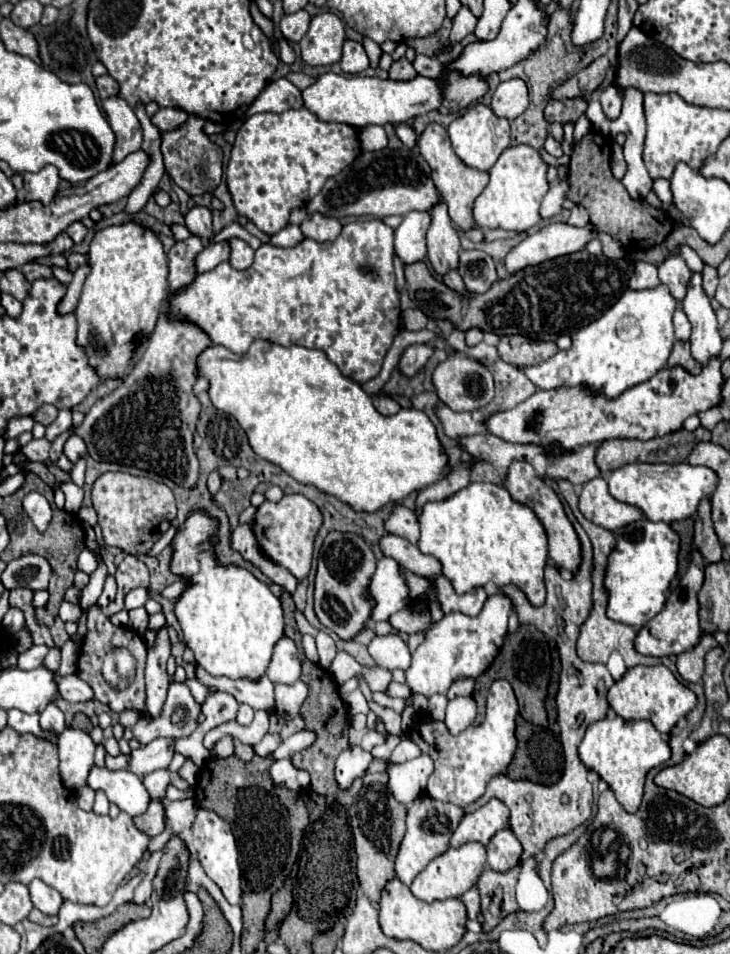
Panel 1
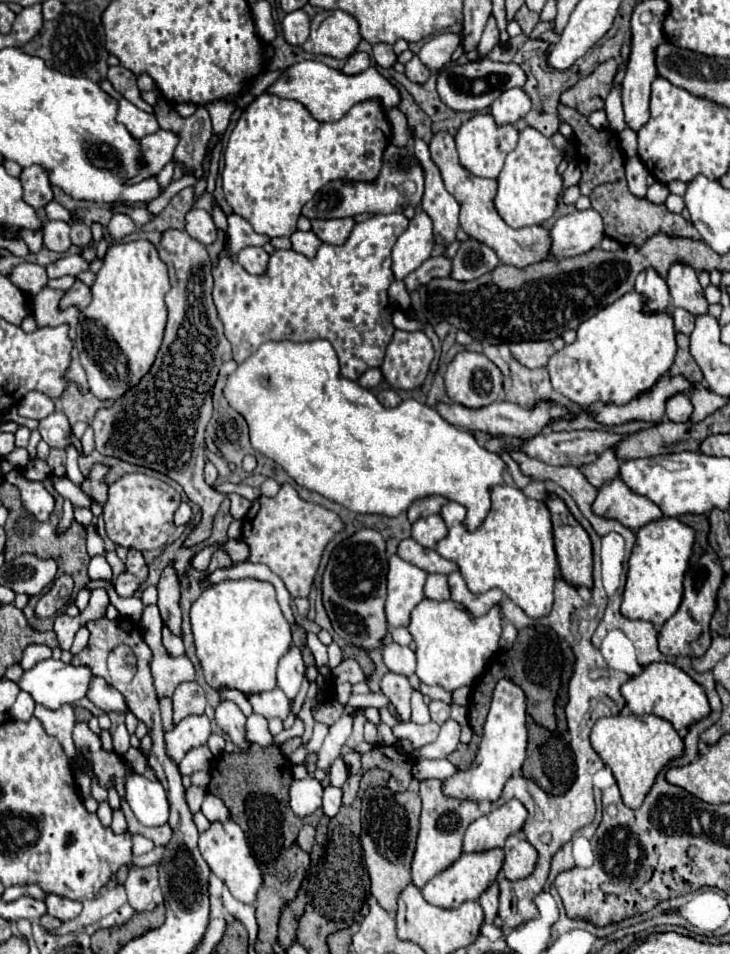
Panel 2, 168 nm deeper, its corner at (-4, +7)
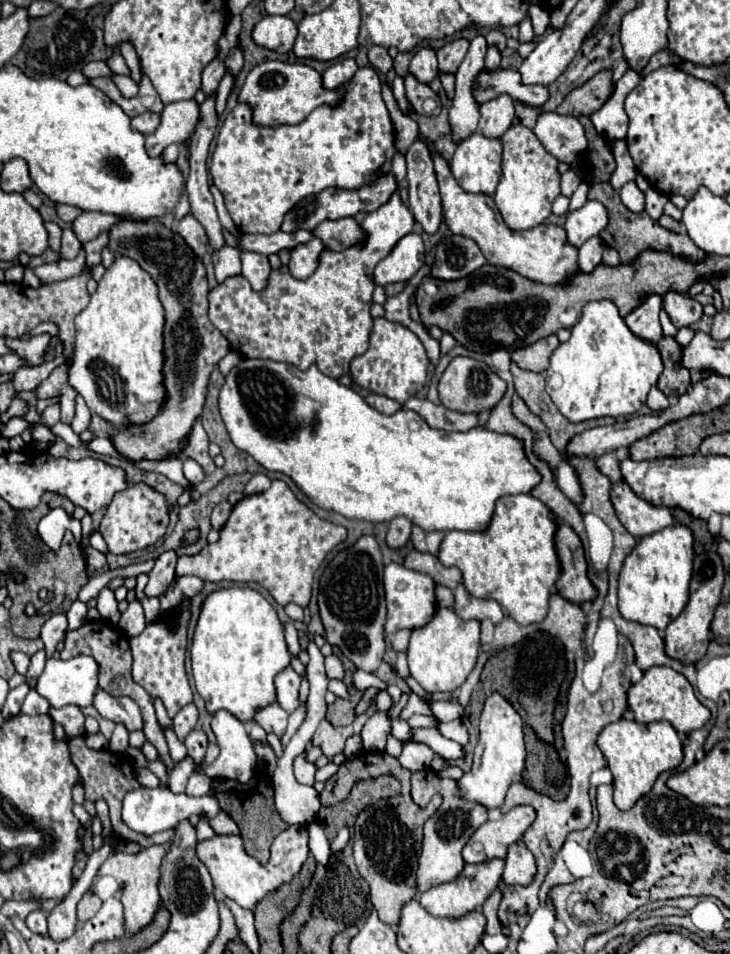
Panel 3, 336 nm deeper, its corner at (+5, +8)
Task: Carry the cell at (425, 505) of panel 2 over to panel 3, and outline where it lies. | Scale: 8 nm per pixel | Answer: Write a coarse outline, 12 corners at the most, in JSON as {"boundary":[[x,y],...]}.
{"boundary":[[407,517],[389,523],[387,545],[403,547],[411,535],[413,523]]}

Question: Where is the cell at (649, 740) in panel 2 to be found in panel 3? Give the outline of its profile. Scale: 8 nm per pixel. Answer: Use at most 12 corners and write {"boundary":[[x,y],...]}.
{"boundary":[[667,721],[609,723],[597,735],[613,799],[631,809],[683,745]]}

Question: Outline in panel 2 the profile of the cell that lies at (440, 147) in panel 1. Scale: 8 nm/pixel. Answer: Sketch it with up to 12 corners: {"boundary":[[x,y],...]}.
{"boundary":[[434,134],[432,160],[460,204],[460,226],[502,264],[550,258],[550,230],[510,228],[492,202],[496,180],[458,162],[454,138]]}

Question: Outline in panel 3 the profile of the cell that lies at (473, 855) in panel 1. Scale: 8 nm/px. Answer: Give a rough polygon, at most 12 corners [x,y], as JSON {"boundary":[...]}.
{"boundary":[[503,859],[465,863],[457,879],[421,893],[435,917],[463,917],[501,881]]}

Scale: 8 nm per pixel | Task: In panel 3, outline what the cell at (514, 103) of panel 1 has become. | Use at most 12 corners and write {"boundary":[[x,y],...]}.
{"boundary":[[499,95],[481,105],[479,131],[501,137],[515,119],[515,103]]}

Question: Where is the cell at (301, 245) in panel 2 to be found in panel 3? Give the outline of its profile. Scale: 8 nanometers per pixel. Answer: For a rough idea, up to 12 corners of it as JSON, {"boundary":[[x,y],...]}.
{"boundary":[[313,237],[291,249],[289,271],[307,279],[317,269],[321,239]]}

